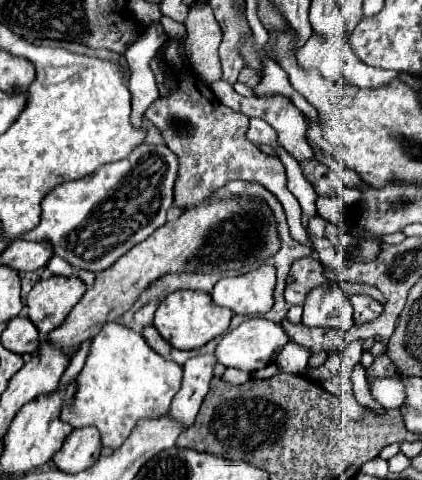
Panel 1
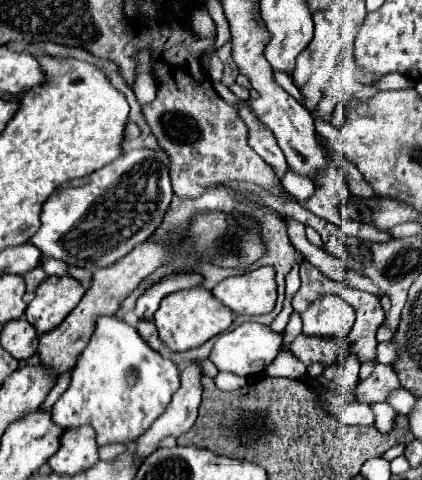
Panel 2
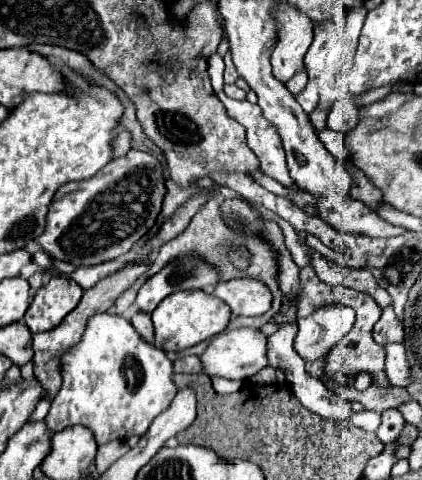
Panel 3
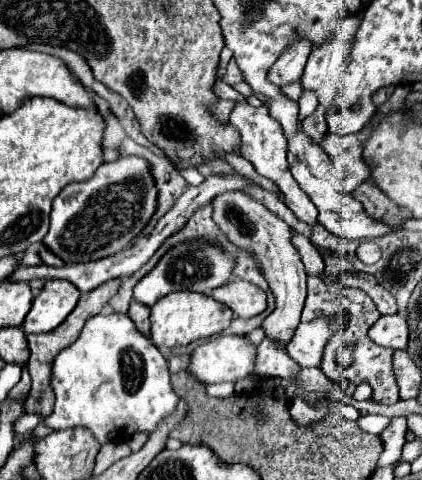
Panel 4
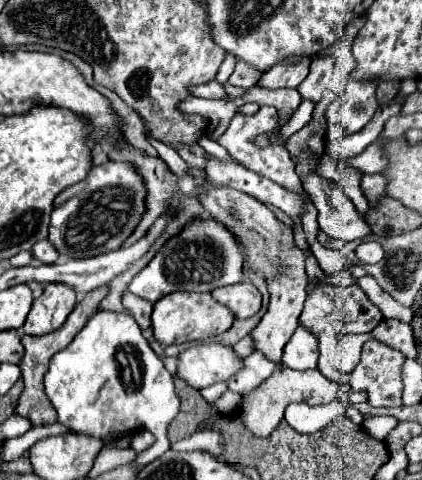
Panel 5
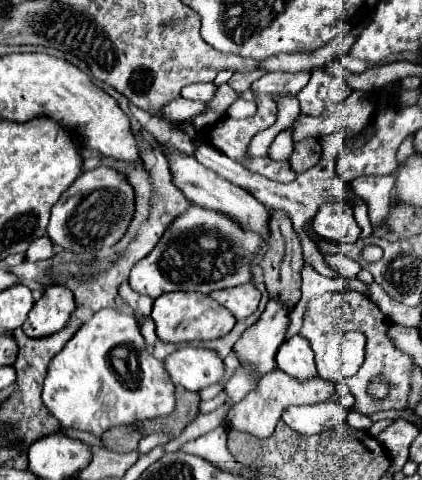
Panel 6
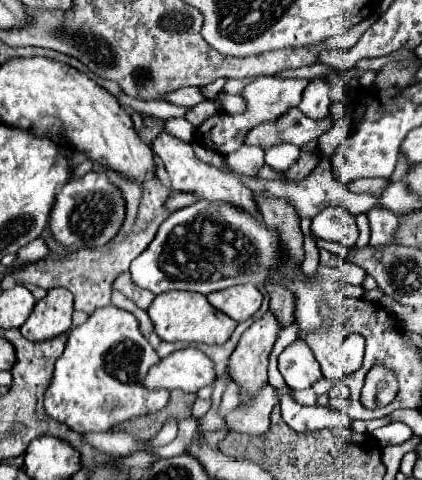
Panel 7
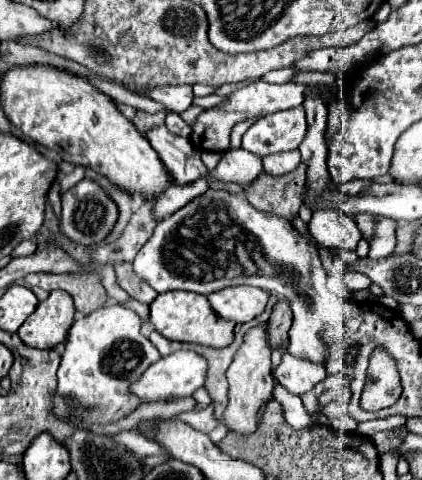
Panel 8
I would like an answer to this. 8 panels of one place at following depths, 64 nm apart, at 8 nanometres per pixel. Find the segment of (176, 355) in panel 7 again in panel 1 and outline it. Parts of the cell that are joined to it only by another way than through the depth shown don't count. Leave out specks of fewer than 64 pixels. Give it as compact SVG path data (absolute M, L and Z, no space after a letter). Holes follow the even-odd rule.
M250 318L250 320L242 322L236 330L226 332L222 336L222 340L216 348L216 358L224 366L234 366L240 370L254 372L254 370L264 368L266 364L274 362L286 342L288 342L288 334L286 334L286 328L282 324L276 324L276 322L266 320L266 318Z

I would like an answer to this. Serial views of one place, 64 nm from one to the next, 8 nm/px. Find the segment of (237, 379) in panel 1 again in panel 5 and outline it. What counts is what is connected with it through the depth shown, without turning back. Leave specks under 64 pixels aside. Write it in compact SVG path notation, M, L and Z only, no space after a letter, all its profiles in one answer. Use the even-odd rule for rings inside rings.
M212 384L212 386L204 388L204 390L200 390L200 394L202 394L208 402L214 402L214 400L218 400L226 390L228 390L228 384Z

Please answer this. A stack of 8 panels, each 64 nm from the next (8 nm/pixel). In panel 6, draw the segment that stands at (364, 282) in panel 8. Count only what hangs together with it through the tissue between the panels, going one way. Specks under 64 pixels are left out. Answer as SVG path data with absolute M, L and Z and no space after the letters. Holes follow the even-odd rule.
M324 254L324 262L334 272L338 272L340 276L346 276L346 278L354 278L360 272L360 264L350 260L350 258L346 258L344 254Z

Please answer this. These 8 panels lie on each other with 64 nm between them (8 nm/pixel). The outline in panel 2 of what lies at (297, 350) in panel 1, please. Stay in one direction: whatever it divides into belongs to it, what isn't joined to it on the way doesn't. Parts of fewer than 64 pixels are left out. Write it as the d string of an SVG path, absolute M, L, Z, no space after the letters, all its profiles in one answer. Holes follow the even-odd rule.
M292 350L280 352L274 362L264 370L266 376L286 376L286 378L304 378L306 376L306 366Z

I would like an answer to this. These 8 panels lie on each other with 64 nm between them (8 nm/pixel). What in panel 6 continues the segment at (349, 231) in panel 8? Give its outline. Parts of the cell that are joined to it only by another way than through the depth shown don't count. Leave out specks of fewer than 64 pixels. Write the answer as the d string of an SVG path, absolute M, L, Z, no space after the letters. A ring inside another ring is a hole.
M332 200L318 208L318 214L314 216L314 230L320 238L334 242L356 242L362 234L362 228L354 220L352 206Z

